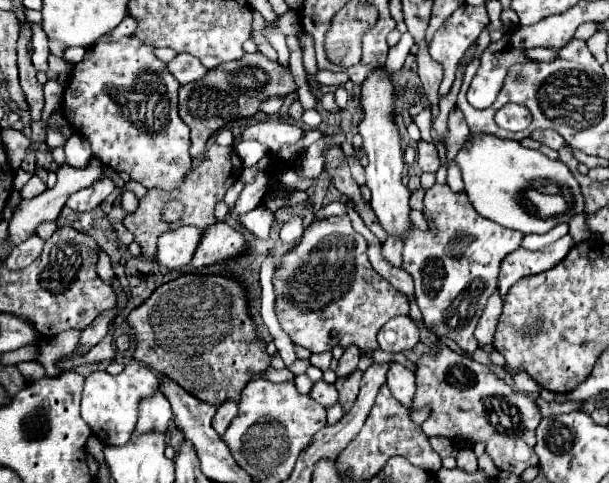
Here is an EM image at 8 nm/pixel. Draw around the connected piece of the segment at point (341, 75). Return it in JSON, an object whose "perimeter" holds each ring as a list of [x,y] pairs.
{"perimeter":[[[317,72],[317,82],[327,84],[327,86],[343,86],[349,82],[349,76],[345,72]]]}

